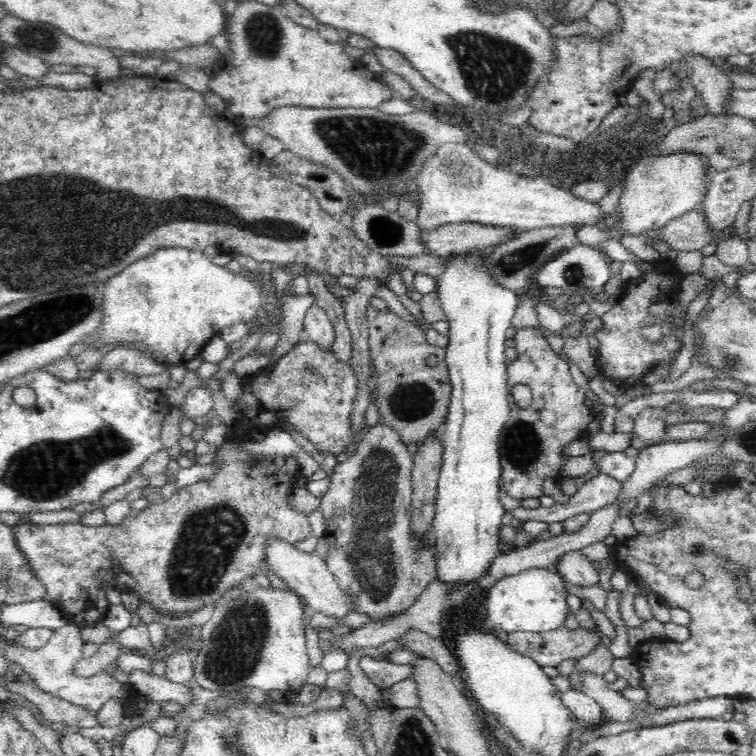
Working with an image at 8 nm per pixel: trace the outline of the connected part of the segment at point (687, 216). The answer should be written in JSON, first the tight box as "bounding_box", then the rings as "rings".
{"bounding_box":[650,208,733,251],"rings":[[[700,208],[692,209],[668,222],[661,228],[659,235],[650,239],[650,242],[653,245],[657,245],[659,241],[665,242],[670,245],[671,250],[675,251],[700,251],[712,242],[730,240],[732,228],[733,226],[726,226],[720,232],[711,232],[704,211]]]}

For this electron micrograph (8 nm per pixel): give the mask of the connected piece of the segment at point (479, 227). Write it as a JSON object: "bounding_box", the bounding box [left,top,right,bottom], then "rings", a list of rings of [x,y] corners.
{"bounding_box":[421,223,515,259],"rings":[[[454,223],[422,231],[421,238],[428,254],[446,259],[452,254],[466,254],[491,245],[514,240],[515,227],[484,226],[480,223]]]}

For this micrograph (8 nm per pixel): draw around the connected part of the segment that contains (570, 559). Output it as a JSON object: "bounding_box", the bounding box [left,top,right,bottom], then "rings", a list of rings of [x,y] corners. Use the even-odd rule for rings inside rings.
{"bounding_box":[557,550,600,587],"rings":[[[579,550],[564,554],[557,562],[557,572],[572,585],[580,587],[600,586],[598,569],[591,555]]]}

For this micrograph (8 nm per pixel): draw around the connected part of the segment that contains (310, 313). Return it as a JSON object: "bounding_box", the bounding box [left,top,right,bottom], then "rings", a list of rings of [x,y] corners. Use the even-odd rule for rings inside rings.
{"bounding_box":[303,303,335,350],"rings":[[[316,303],[306,311],[303,329],[310,341],[315,342],[322,350],[331,350],[335,330],[326,310]]]}

